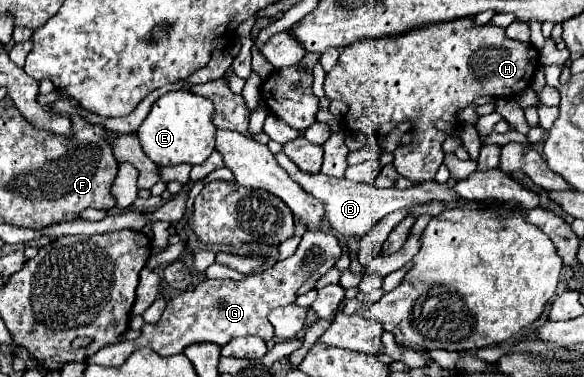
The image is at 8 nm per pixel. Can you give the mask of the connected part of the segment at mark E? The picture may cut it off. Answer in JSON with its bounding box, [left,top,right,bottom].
[137,90,215,166]

